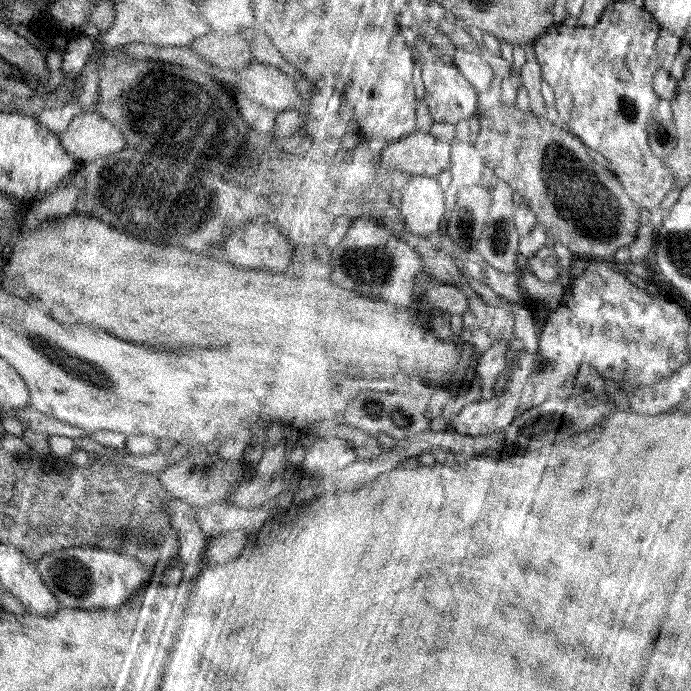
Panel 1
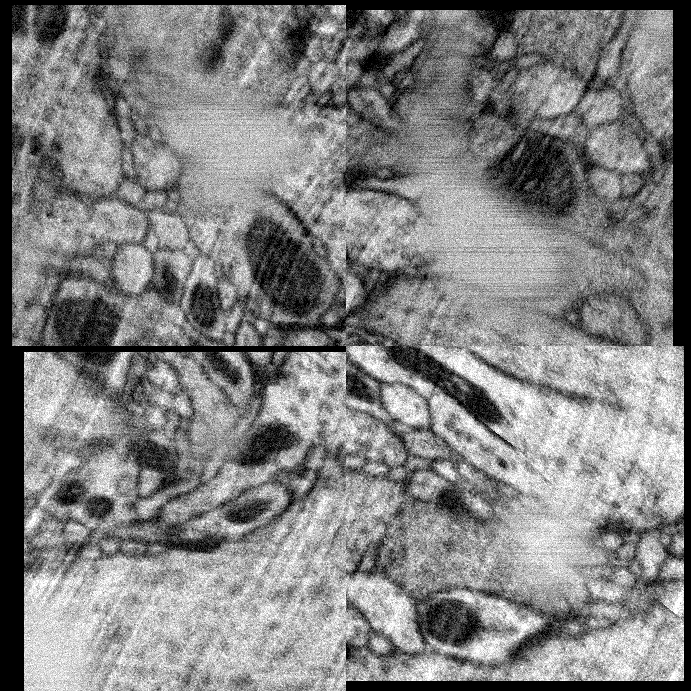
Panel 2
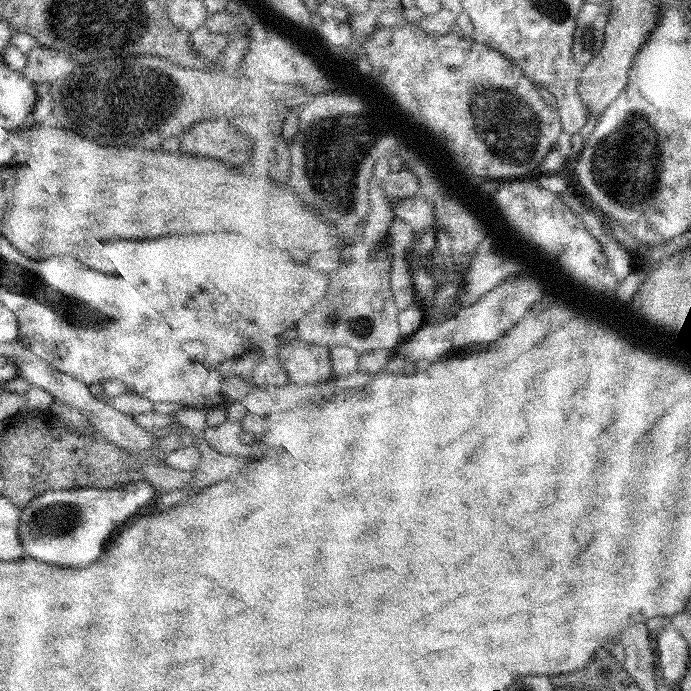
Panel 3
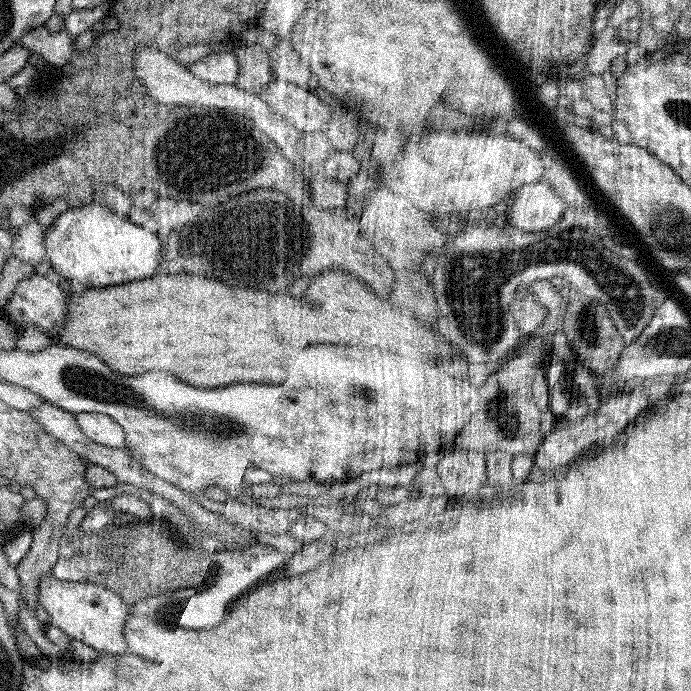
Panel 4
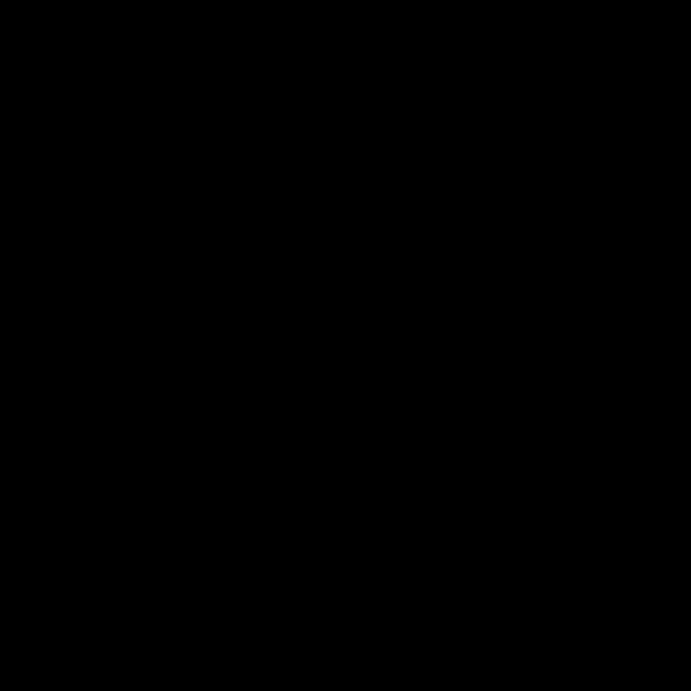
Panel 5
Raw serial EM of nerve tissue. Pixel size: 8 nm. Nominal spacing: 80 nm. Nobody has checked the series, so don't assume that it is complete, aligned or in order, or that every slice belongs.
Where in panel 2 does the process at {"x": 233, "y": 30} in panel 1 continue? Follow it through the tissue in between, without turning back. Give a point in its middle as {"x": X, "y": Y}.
{"x": 608, "y": 66}

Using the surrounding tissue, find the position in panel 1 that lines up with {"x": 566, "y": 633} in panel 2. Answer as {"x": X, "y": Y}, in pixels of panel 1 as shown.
{"x": 174, "y": 580}

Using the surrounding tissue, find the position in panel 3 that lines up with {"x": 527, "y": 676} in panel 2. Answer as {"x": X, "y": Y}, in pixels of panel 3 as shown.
{"x": 119, "y": 563}

